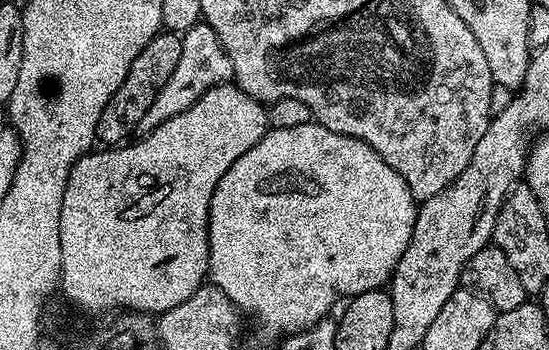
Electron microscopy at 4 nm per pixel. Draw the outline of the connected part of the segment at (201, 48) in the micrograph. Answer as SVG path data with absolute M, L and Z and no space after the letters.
M200 23L188 29L182 34L181 60L177 63L177 68L173 70L173 75L165 82L165 87L157 91L157 99L153 99L153 107L145 111L144 117L138 127L140 134L152 133L165 119L173 119L173 115L181 115L181 111L189 111L201 95L205 95L207 89L212 89L218 85L230 82L235 76L233 63L221 45L221 39L217 39L217 31L205 23Z

